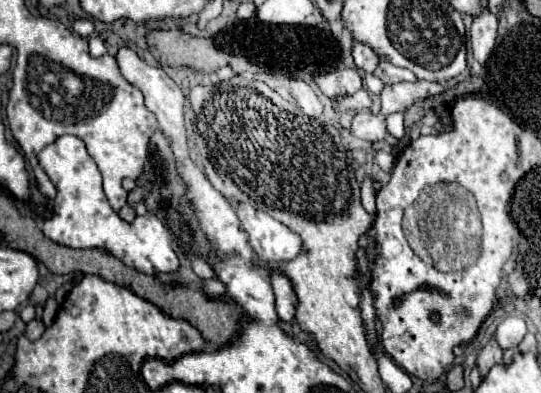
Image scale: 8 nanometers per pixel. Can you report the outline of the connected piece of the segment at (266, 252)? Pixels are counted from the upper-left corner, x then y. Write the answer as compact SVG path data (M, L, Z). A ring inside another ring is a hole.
M235 204L243 230L249 234L249 244L265 262L287 262L301 252L301 238L275 222L269 214L255 210L249 204Z

